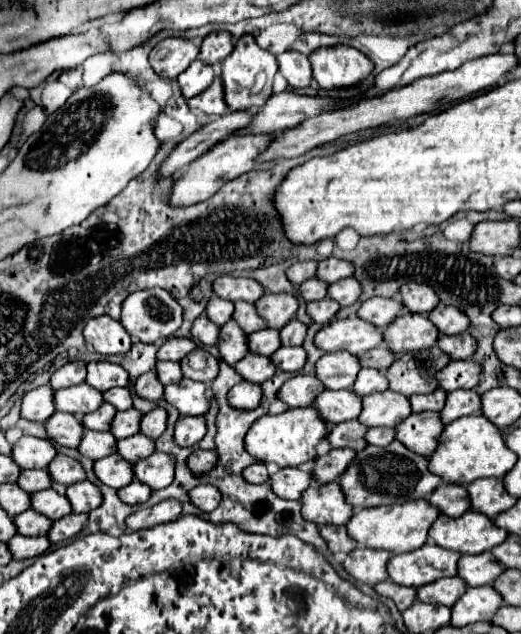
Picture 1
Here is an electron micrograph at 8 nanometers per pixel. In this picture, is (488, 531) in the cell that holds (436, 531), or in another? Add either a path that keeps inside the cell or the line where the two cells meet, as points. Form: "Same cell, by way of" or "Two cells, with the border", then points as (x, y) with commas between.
Same cell, by way of (451, 528), (483, 534)

